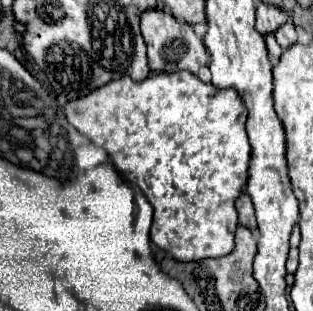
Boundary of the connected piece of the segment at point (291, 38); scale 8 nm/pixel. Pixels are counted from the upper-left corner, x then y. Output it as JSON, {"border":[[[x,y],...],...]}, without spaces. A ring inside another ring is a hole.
{"border":[[[286,22],[284,26],[278,26],[274,34],[276,34],[276,40],[278,40],[278,44],[282,48],[288,48],[288,46],[292,46],[296,42],[296,30],[294,30],[292,22]]]}

